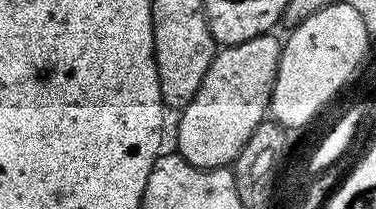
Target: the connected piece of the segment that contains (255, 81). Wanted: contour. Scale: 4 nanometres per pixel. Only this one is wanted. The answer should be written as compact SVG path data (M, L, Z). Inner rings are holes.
M273 32L260 34L251 40L243 40L234 46L218 49L216 56L211 60L211 68L207 68L207 76L203 76L203 84L199 84L199 92L195 92L191 104L187 104L184 110L180 111L178 117L181 119L177 122L177 146L175 146L175 150L181 157L186 158L191 165L197 166L201 170L216 170L228 167L236 162L239 152L247 144L247 140L251 140L251 132L255 132L255 128L260 122L266 121L267 115L270 113L269 101L273 99L273 85L277 79L277 69L281 63L281 47L283 45L282 39L280 37L277 39L275 35L276 33Z

